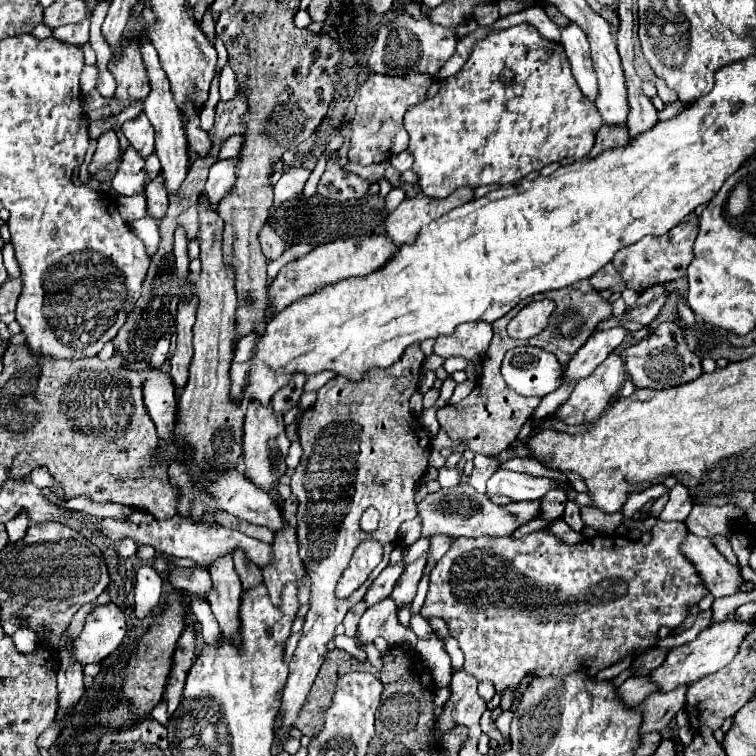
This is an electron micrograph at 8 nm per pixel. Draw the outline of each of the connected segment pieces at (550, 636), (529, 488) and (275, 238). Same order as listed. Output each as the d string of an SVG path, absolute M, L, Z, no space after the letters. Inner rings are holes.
M672 522L672 526L668 524L658 524L652 530L652 540L650 544L642 544L640 540L630 540L630 538L622 538L622 536L594 536L592 540L582 540L580 544L564 544L560 538L556 538L550 530L538 530L538 532L530 532L524 534L520 538L456 538L450 546L450 550L444 554L444 558L434 566L434 570L430 572L430 588L428 588L428 596L426 602L422 606L422 616L430 618L430 616L440 616L446 624L448 624L448 632L452 638L458 640L460 650L464 652L464 670L478 678L478 680L490 680L496 686L498 694L504 694L506 688L518 692L520 680L530 676L564 676L570 674L574 670L578 670L580 662L586 662L588 672L600 672L612 664L616 664L618 660L622 660L624 656L632 654L634 650L648 650L654 648L656 644L656 632L660 626L668 626L668 628L676 628L686 620L688 608L692 604L698 604L700 598L704 598L708 594L708 590L704 588L700 576L696 574L694 566L684 558L684 554L680 552L680 544L686 538L688 530L684 526L684 522ZM520 578L520 598L516 604L500 604L498 598L494 598L494 582L498 580L510 580L516 582Z
M498 470L488 480L488 496L502 494L510 500L540 500L554 488L572 488L572 482L558 482L554 478L538 478L530 474L518 474L510 470Z
M264 224L260 234L258 234L258 240L260 240L260 246L262 246L262 252L266 258L270 260L276 260L280 258L280 254L286 250L286 242L274 232L272 226Z

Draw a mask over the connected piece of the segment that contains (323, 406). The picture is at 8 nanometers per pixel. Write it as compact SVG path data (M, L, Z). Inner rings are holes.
M410 344L408 348L406 348L406 352L400 356L400 360L398 362L394 362L390 368L384 368L382 372L368 372L366 374L366 380L360 380L358 384L354 384L352 380L346 380L346 376L338 376L338 378L334 378L334 380L330 380L330 382L326 382L320 390L318 390L318 400L316 400L316 404L314 406L310 406L302 416L300 416L300 420L298 420L298 436L300 436L300 444L302 444L302 448L304 448L304 454L302 454L302 458L300 458L300 464L296 466L296 470L294 470L294 474L292 474L292 494L298 498L298 512L296 512L296 518L298 518L298 546L300 546L300 558L302 558L302 562L304 562L304 566L306 566L306 572L308 572L308 576L312 578L312 592L310 592L310 610L308 610L308 614L306 614L306 624L304 624L304 628L302 628L302 640L300 640L300 644L298 644L298 648L296 648L296 652L294 652L294 656L292 656L292 660L290 660L290 676L288 676L288 682L286 682L286 686L284 686L284 692L282 692L282 728L280 728L280 740L286 740L288 738L288 730L292 728L292 724L294 724L294 720L298 718L298 712L300 712L300 708L302 708L302 704L304 704L304 700L306 700L306 696L308 696L308 692L310 692L310 688L312 688L312 684L314 684L314 680L316 680L316 674L318 674L318 670L320 670L320 666L322 666L322 662L324 662L324 658L326 658L326 646L328 646L328 642L332 642L334 640L334 636L336 636L336 626L338 624L342 624L342 620L344 620L344 616L346 616L346 612L348 612L348 607L352 606L347 605L345 607L346 600L336 598L336 584L338 584L338 580L342 578L342 572L346 570L346 564L350 562L350 558L352 558L352 554L354 554L354 548L358 546L358 542L362 542L362 540L366 540L366 538L376 538L376 540L380 540L382 544L384 544L384 562L382 562L382 566L388 566L388 562L390 562L390 552L394 550L394 546L396 546L396 542L398 542L398 528L400 528L400 524L404 522L404 520L410 520L410 518L414 518L418 512L416 512L416 502L414 502L414 486L416 486L416 482L424 476L424 472L426 472L426 468L428 468L428 456L430 456L430 438L428 438L428 434L424 432L424 428L422 428L422 424L420 424L420 420L418 420L418 416L414 416L412 412L410 412L410 408L408 408L408 400L410 400L410 396L418 390L418 378L420 378L420 368L422 368L422 360L424 360L424 354L422 354L422 350L420 350L420 344ZM368 506L374 506L374 508L378 508L378 512L380 512L380 526L378 526L378 530L376 532L372 532L372 534L366 534L362 528L360 528L360 516L362 516L362 512L368 508Z

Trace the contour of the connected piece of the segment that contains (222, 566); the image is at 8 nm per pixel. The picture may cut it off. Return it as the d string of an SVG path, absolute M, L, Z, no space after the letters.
M232 552L226 556L220 556L210 564L208 568L212 576L212 590L208 592L208 604L220 624L220 630L226 638L230 638L234 644L240 642L240 598L242 598L242 582L234 570Z

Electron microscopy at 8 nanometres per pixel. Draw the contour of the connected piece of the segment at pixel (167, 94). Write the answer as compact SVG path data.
M149 42L140 46L142 56L144 56L144 64L150 76L150 84L152 84L152 92L144 102L144 114L148 116L148 120L152 122L154 130L156 130L156 154L162 162L162 174L166 178L166 188L176 192L180 188L180 184L184 182L186 174L188 174L188 148L186 148L186 134L182 128L182 120L178 116L178 108L174 104L172 92L170 92L170 84L166 80L166 72L162 72L160 59L156 48Z

